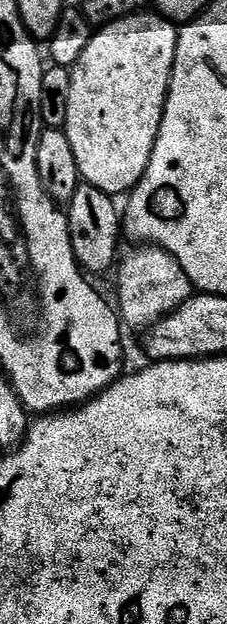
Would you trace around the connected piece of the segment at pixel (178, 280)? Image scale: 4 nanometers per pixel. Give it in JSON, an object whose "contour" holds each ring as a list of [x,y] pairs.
{"contour":[[[138,247],[134,254],[127,259],[126,262],[121,262],[118,273],[118,305],[116,301],[116,309],[120,314],[121,320],[127,326],[131,325],[134,329],[142,329],[141,331],[149,330],[167,317],[174,309],[180,308],[183,303],[192,295],[192,286],[188,275],[184,275],[184,271],[180,267],[180,263],[176,263],[176,259],[171,253],[166,253],[164,250],[157,247]]]}

